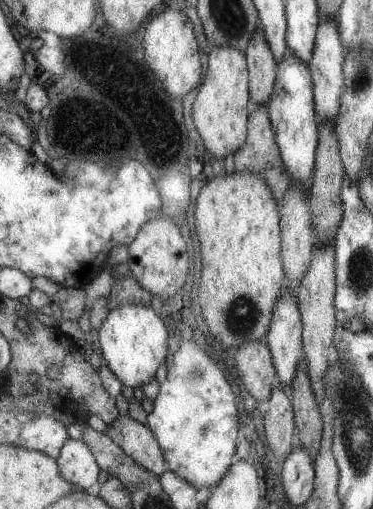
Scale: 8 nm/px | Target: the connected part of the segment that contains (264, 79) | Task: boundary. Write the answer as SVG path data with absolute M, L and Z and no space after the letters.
M256 32L255 39L246 46L246 63L249 64L249 92L253 106L268 103L273 93L277 62L269 50L264 32Z

